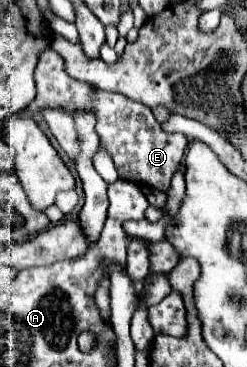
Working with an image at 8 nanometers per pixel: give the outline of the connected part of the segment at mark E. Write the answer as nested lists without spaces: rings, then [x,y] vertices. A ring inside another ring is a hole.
[[[51,48],[45,50],[45,54],[41,54],[41,62],[37,64],[35,76],[37,76],[37,84],[35,84],[37,96],[27,106],[27,112],[41,114],[45,108],[63,108],[69,114],[73,114],[75,110],[93,110],[97,118],[95,130],[99,134],[101,148],[107,150],[107,154],[113,158],[119,176],[135,184],[139,182],[139,184],[153,186],[161,192],[169,190],[171,178],[175,172],[179,172],[181,158],[188,147],[186,136],[161,130],[153,114],[147,112],[145,106],[141,106],[141,102],[133,102],[123,94],[105,92],[99,88],[95,90],[89,82],[71,78],[65,72],[63,58]]]

